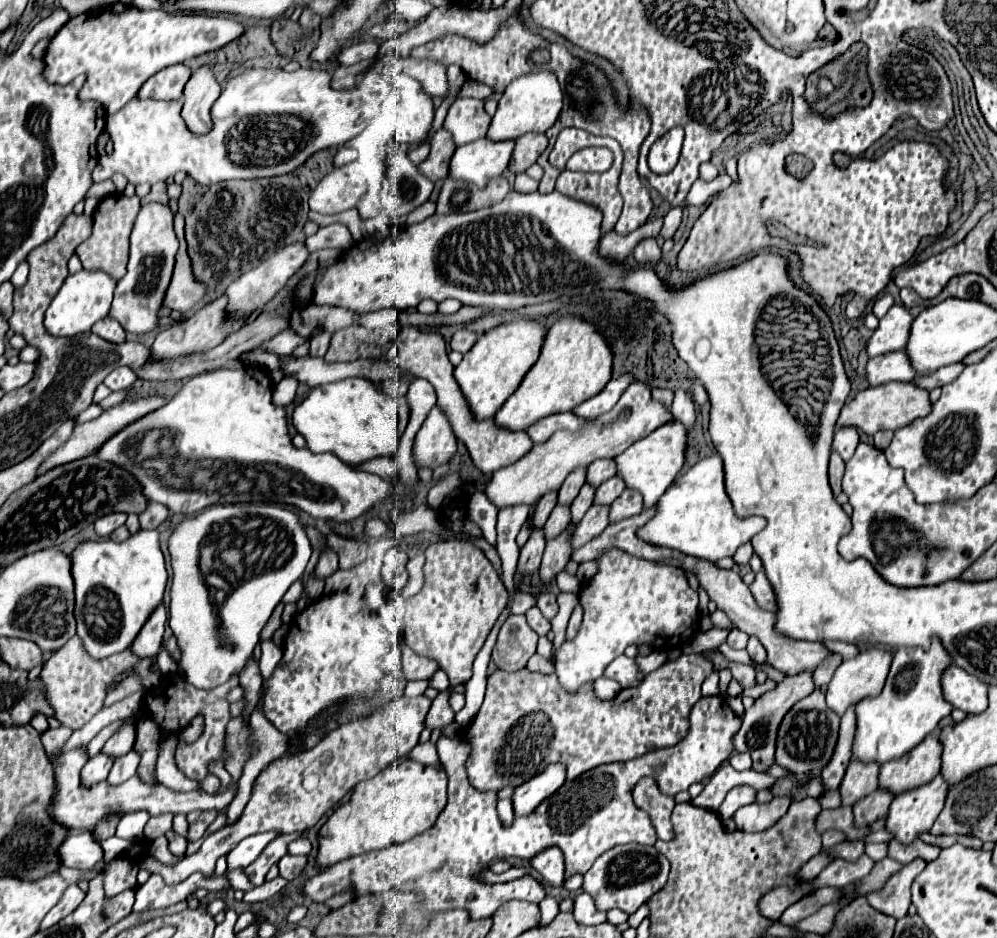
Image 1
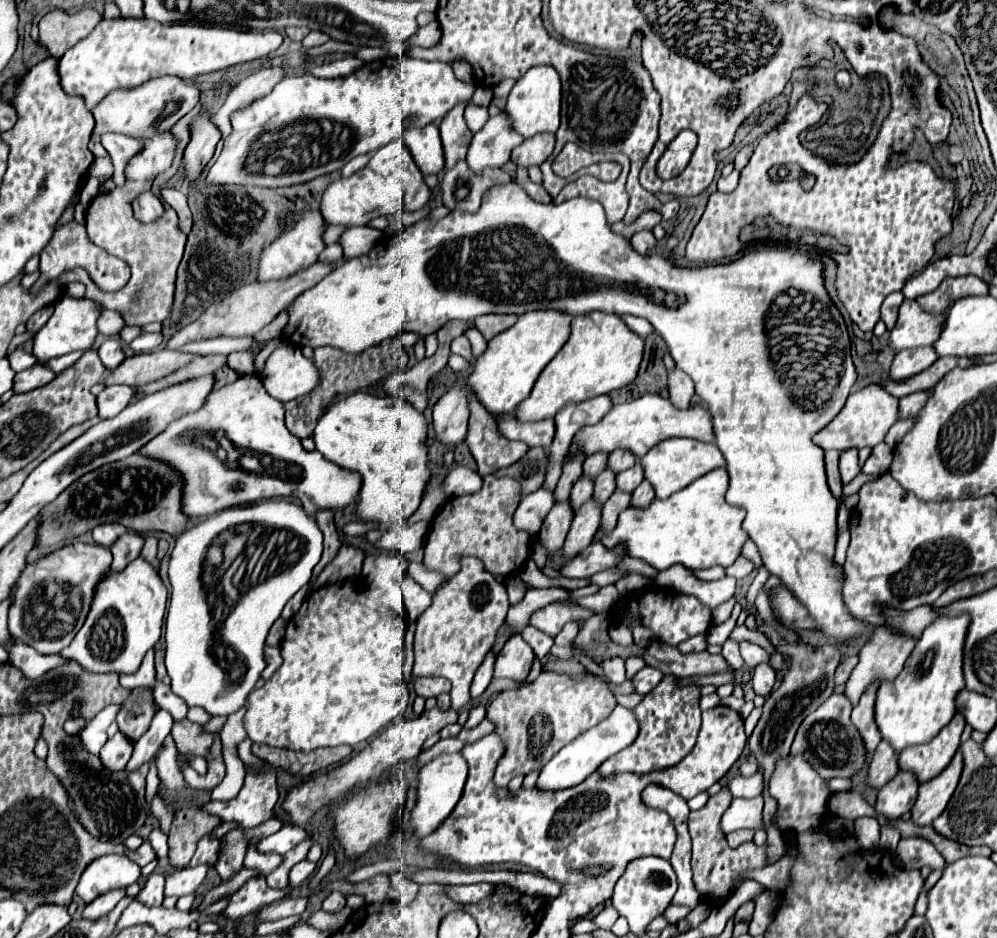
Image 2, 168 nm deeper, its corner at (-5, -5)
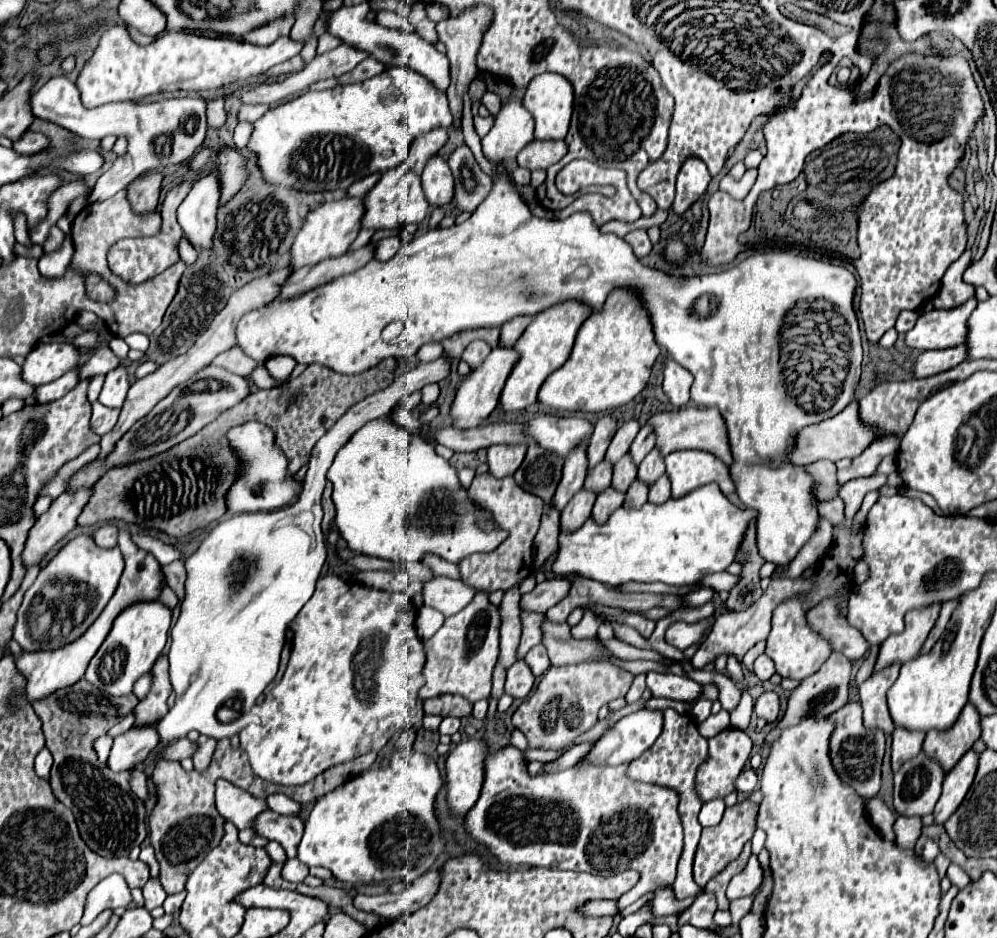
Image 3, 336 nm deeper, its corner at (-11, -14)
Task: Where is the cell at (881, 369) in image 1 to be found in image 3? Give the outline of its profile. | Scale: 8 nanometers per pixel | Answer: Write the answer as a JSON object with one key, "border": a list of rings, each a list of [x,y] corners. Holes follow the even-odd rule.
{"border":[[[965,344],[945,348],[945,350],[929,350],[917,358],[913,370],[915,370],[917,378],[927,378],[927,376],[941,374],[945,370],[951,370],[953,366],[957,366],[965,360],[967,360],[965,358]]]}

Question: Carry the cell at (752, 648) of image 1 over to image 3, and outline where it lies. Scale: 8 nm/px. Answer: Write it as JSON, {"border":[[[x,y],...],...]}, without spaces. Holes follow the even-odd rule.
{"border":[[[765,692],[757,704],[755,704],[755,712],[759,718],[763,718],[765,722],[773,724],[779,718],[779,698],[775,692]]]}

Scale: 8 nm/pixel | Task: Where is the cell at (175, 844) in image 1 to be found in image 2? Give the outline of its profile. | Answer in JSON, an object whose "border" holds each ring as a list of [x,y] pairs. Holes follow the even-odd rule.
{"border":[[[153,829],[151,835],[149,835],[149,843],[151,843],[151,847],[155,849],[155,853],[157,853],[157,857],[159,857],[159,869],[157,869],[157,871],[161,871],[161,867],[165,867],[165,871],[167,871],[167,869],[169,869],[169,845],[167,845],[167,835],[165,835],[161,829]]]}

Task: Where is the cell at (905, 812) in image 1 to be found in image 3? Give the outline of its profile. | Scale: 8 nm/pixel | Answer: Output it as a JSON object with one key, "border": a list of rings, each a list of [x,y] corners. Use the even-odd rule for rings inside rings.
{"border":[[[969,750],[955,764],[955,768],[949,770],[949,774],[945,776],[945,782],[943,782],[943,794],[935,806],[935,812],[933,812],[937,824],[943,824],[959,808],[967,790],[973,784],[977,764],[979,764],[979,754],[975,750]]]}

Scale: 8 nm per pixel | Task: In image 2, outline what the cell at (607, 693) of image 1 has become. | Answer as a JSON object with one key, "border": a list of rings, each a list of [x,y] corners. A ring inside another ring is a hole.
{"border":[[[617,705],[613,709],[613,713],[601,721],[599,725],[591,727],[589,731],[581,733],[575,741],[571,741],[569,745],[565,745],[545,767],[543,771],[539,773],[539,779],[537,779],[537,789],[543,789],[543,791],[559,791],[559,789],[567,789],[567,787],[575,787],[579,785],[587,775],[591,775],[607,757],[619,753],[621,749],[625,749],[627,745],[631,745],[631,741],[635,741],[637,737],[637,731],[639,731],[639,725],[637,725],[637,719],[633,717],[631,709],[625,709],[621,705]]]}

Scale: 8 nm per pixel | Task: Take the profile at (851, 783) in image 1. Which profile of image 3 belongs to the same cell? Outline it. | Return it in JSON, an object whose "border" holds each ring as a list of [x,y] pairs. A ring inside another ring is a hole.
{"border":[[[899,726],[893,730],[893,746],[891,746],[891,766],[893,772],[901,768],[903,762],[917,756],[921,752],[921,742],[925,734],[913,734],[913,730],[901,730]]]}

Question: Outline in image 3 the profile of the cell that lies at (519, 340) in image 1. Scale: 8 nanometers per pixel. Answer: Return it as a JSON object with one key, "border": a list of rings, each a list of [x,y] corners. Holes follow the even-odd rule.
{"border":[[[561,302],[561,306],[553,306],[553,310],[545,310],[545,314],[537,314],[533,322],[527,326],[523,336],[517,340],[515,350],[519,350],[521,358],[515,364],[511,376],[505,382],[505,388],[501,392],[501,406],[509,412],[523,410],[525,406],[531,406],[537,400],[537,392],[545,378],[563,366],[563,362],[569,358],[577,330],[581,324],[589,318],[593,310],[587,306],[581,306],[581,302]]]}

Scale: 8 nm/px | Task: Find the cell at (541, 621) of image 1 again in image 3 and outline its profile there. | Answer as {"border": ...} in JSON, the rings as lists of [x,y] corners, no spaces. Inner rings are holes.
{"border":[[[537,644],[535,648],[531,648],[529,654],[525,656],[525,664],[531,668],[533,676],[541,676],[549,668],[549,658],[547,658],[545,646]]]}

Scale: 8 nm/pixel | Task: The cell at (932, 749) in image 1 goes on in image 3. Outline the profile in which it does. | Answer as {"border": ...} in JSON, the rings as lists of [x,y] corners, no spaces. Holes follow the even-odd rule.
{"border":[[[967,702],[965,710],[949,730],[929,730],[923,742],[923,752],[935,758],[947,772],[957,764],[957,760],[979,740],[981,736],[981,714],[975,706]]]}

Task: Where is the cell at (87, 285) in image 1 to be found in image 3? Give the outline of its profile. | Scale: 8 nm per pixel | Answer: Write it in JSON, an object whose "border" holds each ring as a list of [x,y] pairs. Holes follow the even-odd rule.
{"border":[[[37,344],[25,356],[25,362],[21,366],[21,378],[31,386],[43,386],[75,368],[79,364],[77,360],[79,350],[71,344]]]}

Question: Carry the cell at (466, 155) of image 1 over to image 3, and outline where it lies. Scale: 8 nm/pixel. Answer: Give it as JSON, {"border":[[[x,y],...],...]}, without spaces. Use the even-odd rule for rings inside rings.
{"border":[[[521,100],[505,102],[495,116],[493,128],[481,140],[485,158],[491,162],[505,162],[509,158],[517,158],[519,150],[523,150],[523,146],[527,146],[535,138],[533,130],[533,116],[527,114],[527,110],[521,106]]]}

